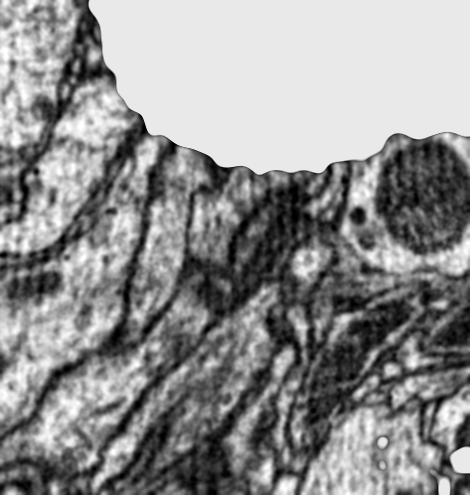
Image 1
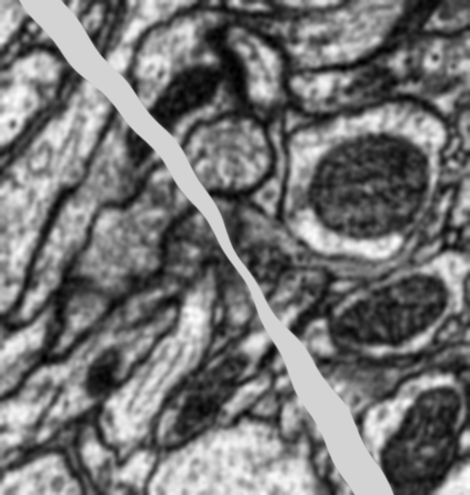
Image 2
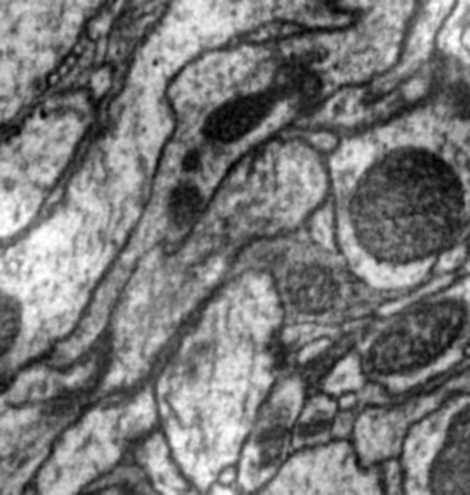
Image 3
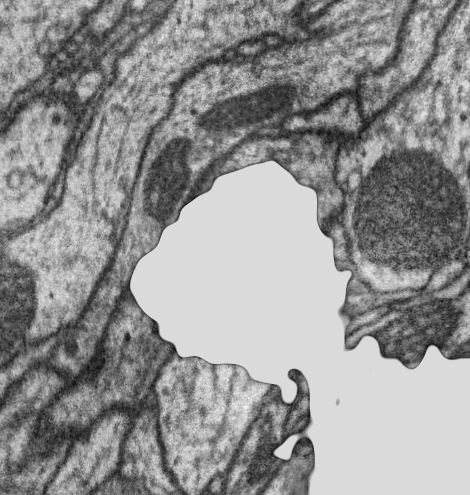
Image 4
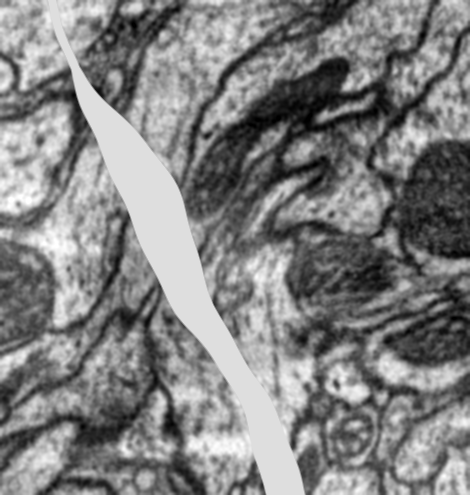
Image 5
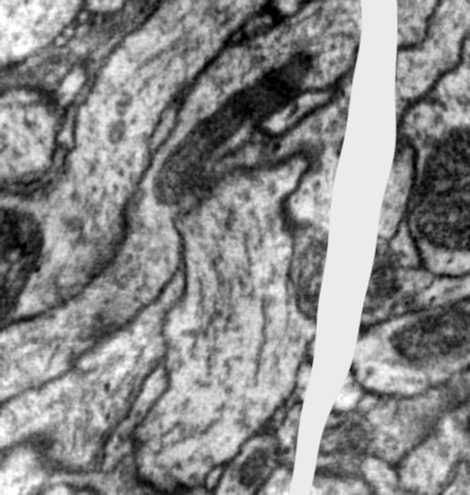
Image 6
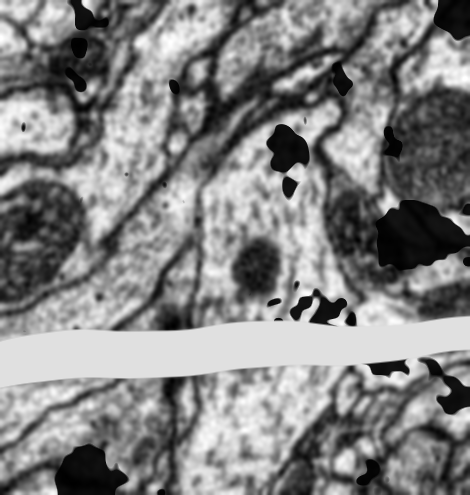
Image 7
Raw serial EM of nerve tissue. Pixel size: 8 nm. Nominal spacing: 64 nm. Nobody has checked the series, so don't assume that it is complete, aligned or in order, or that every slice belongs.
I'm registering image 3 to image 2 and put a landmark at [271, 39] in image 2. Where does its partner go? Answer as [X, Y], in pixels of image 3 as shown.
[312, 58]

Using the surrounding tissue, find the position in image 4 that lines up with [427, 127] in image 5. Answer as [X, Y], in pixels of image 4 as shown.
[389, 134]

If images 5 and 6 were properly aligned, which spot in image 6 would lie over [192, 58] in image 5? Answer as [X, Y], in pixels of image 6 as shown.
[174, 53]

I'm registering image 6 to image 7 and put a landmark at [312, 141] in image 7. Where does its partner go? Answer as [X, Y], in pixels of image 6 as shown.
[290, 193]

